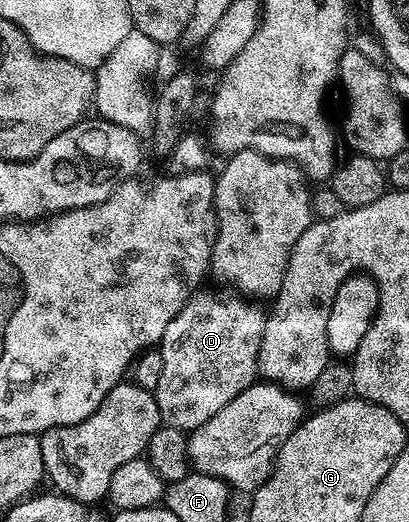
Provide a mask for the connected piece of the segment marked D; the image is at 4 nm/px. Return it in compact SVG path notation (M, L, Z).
M205 290L199 291L197 294L191 295L190 300L182 307L180 314L176 314L176 318L172 318L172 322L168 322L168 330L164 330L162 335L162 343L160 345L164 358L164 370L161 371L159 385L154 389L154 397L158 403L158 409L162 415L162 424L168 428L178 428L184 433L191 433L195 428L204 426L204 422L208 422L208 418L212 418L212 414L220 414L220 410L224 410L224 406L228 406L228 402L232 402L232 398L236 398L246 389L249 384L255 383L258 376L258 351L260 350L260 338L264 334L264 322L266 321L263 309L250 303L244 298L234 298L238 300L221 300L218 296L213 296Z

